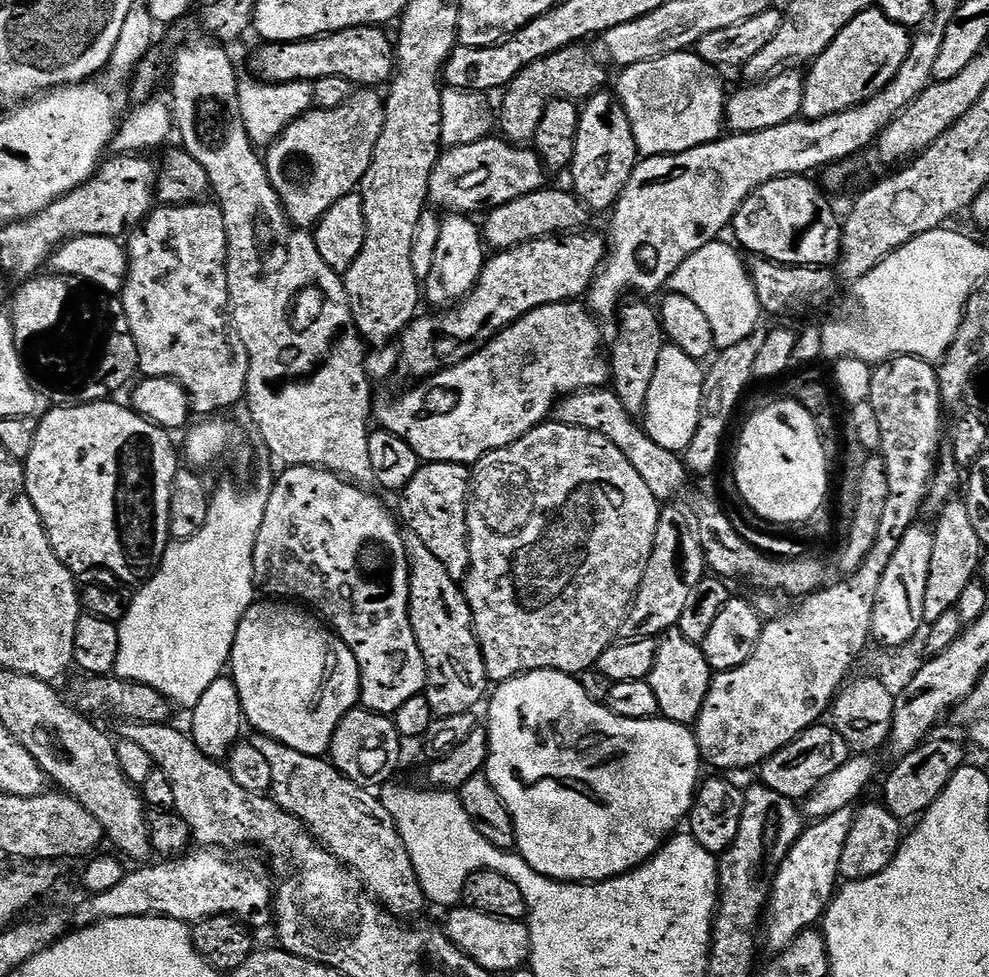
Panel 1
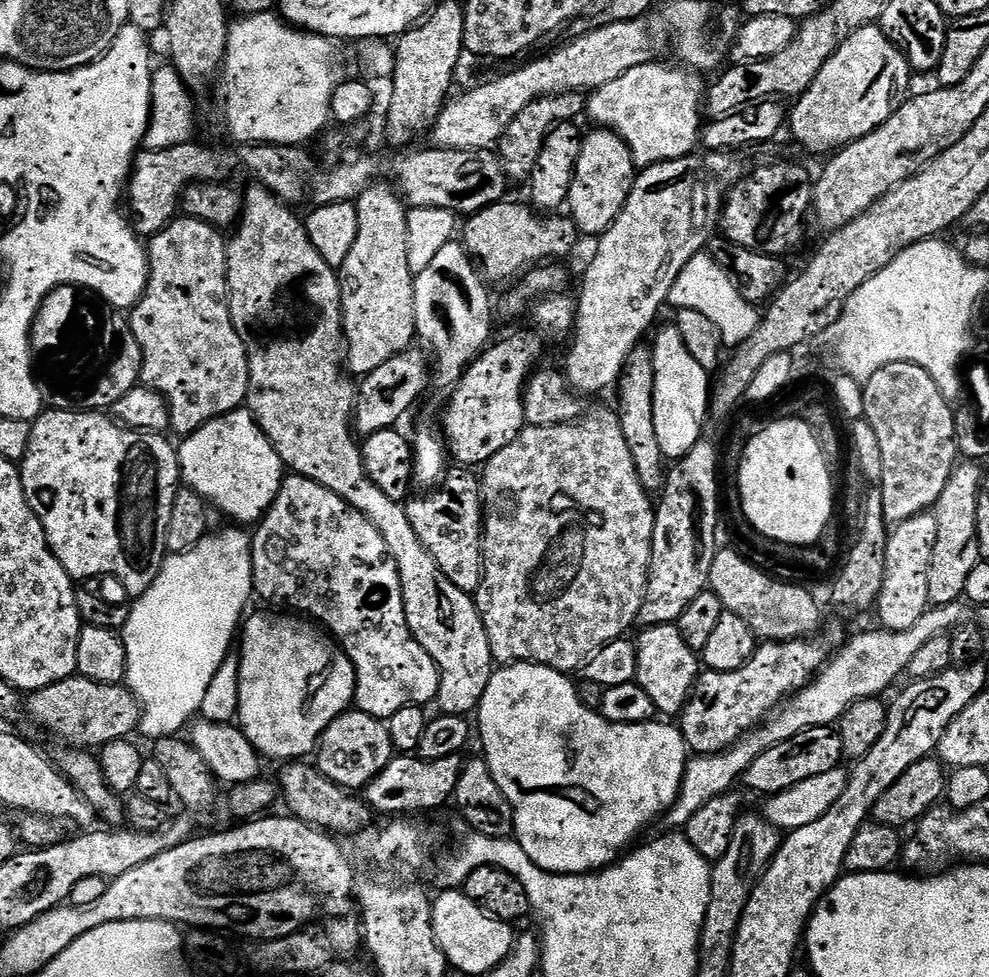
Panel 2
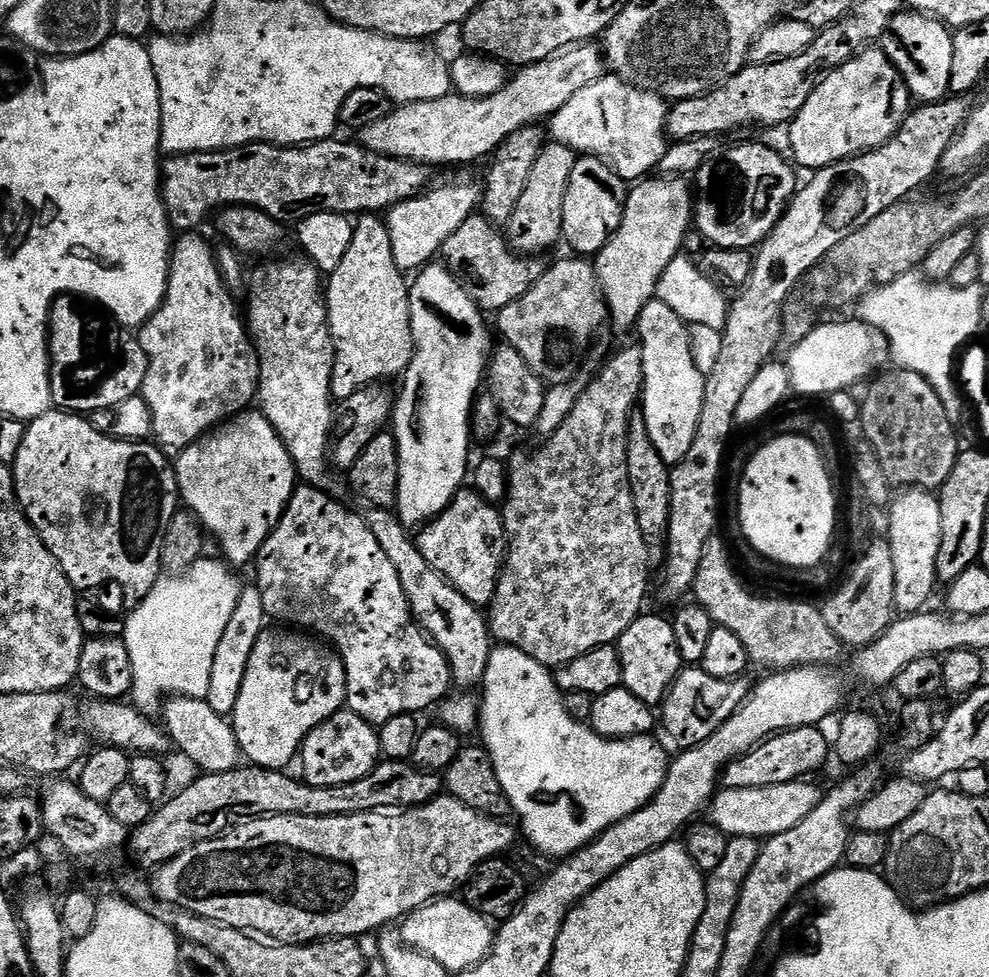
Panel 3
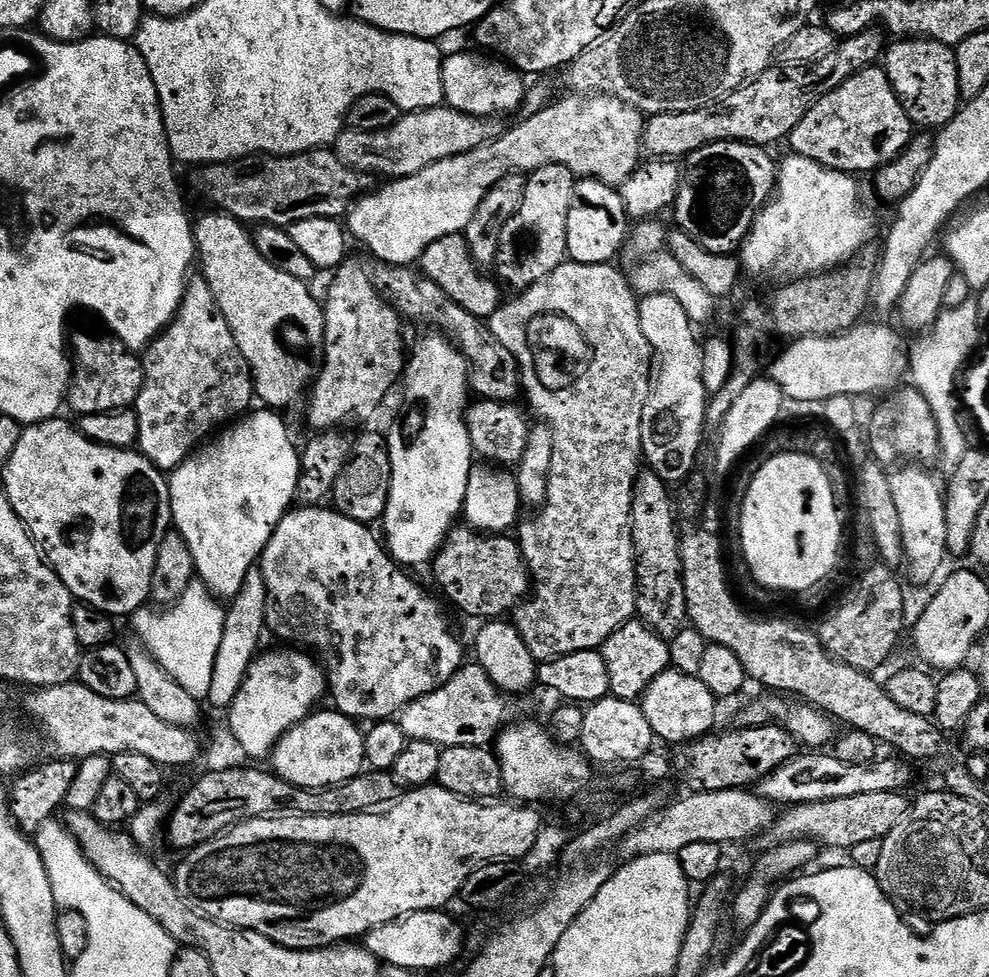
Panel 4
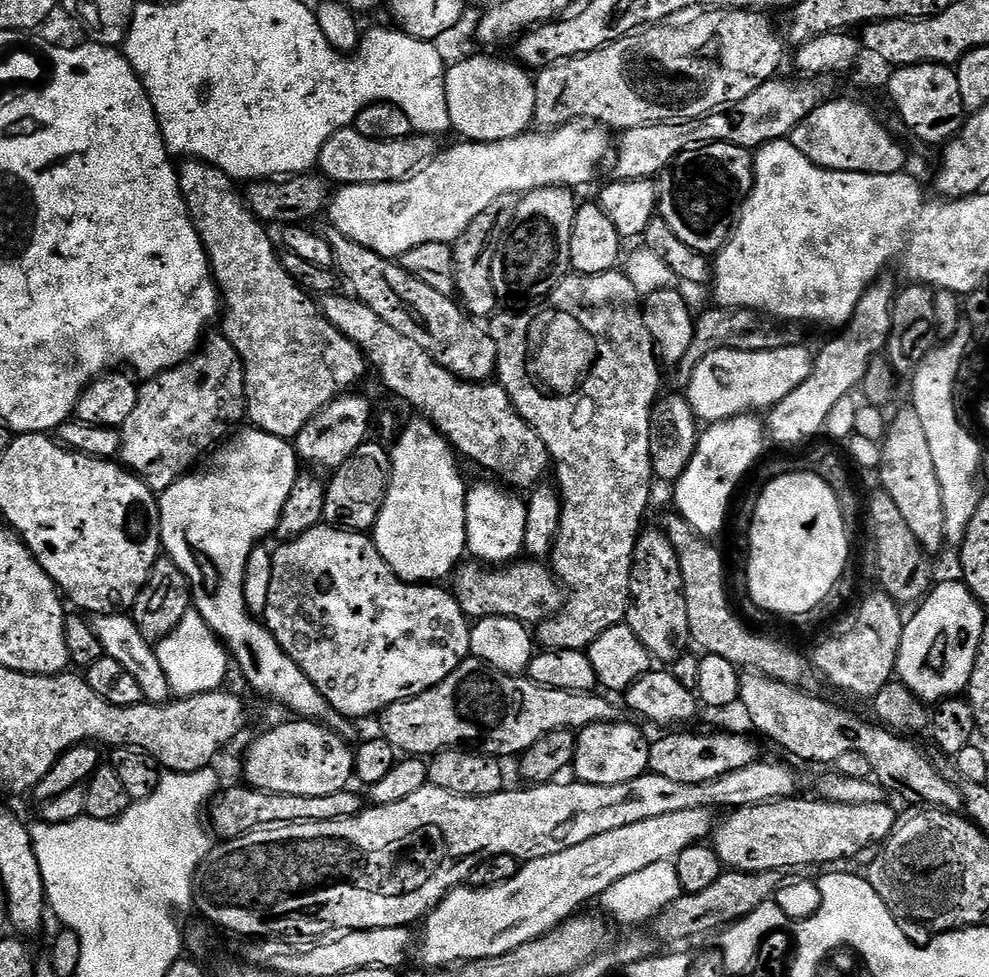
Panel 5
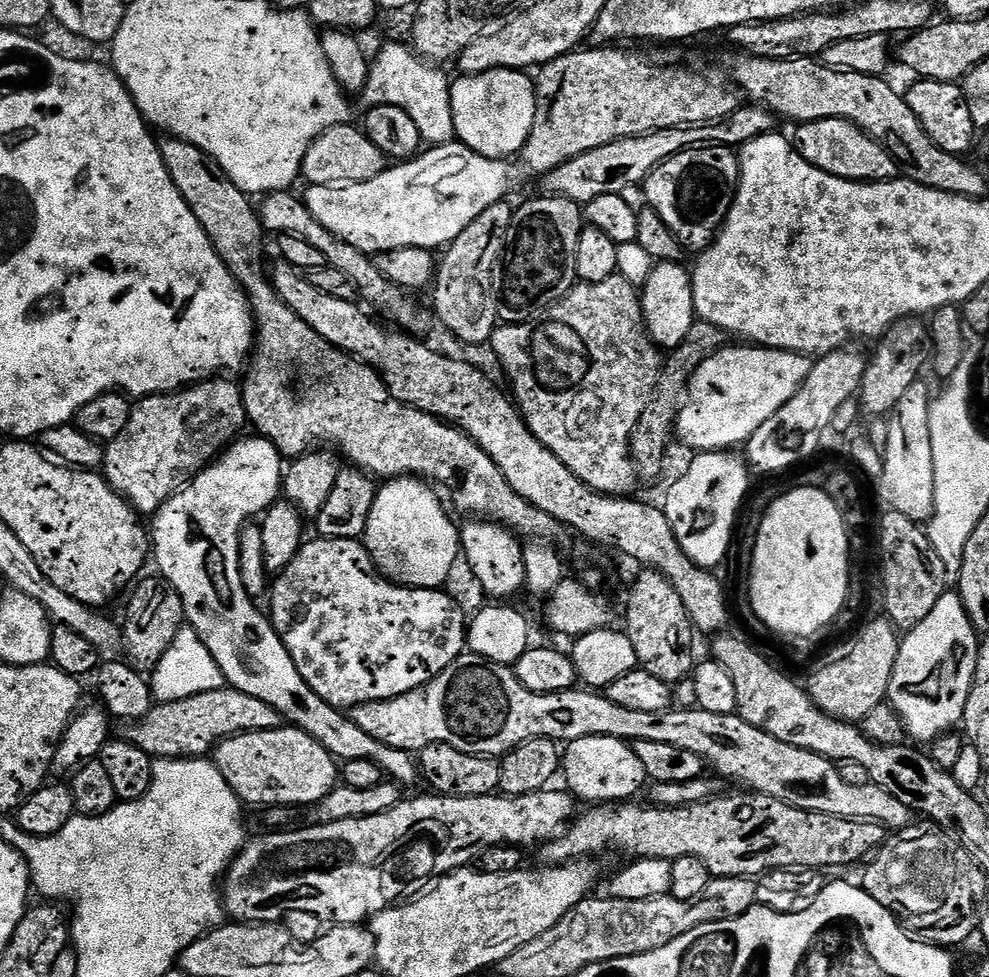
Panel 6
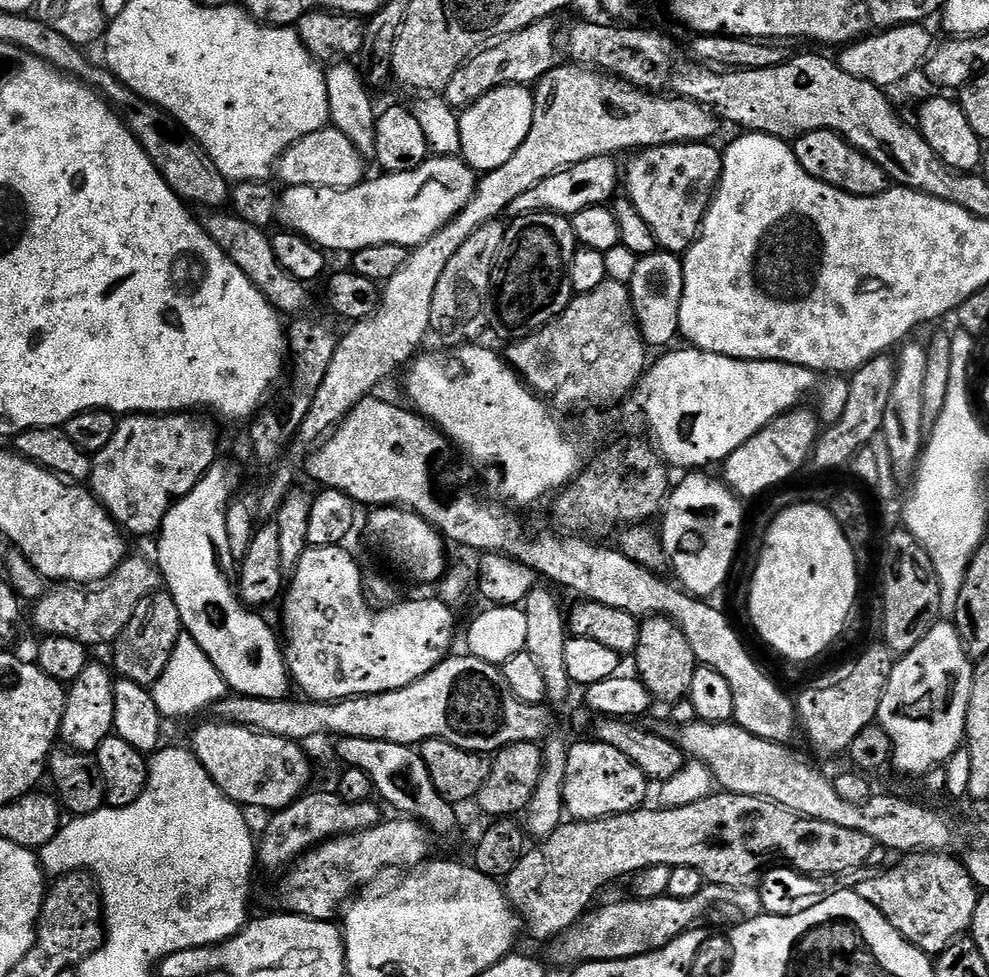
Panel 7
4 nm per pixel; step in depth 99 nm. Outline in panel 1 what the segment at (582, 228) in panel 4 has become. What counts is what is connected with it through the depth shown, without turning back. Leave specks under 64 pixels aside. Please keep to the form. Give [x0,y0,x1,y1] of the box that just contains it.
[570,90,637,213]

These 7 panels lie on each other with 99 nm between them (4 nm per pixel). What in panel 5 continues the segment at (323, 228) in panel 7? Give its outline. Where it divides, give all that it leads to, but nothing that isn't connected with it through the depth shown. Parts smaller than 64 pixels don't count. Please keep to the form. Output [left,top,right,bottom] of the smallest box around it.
[326,122,609,258]

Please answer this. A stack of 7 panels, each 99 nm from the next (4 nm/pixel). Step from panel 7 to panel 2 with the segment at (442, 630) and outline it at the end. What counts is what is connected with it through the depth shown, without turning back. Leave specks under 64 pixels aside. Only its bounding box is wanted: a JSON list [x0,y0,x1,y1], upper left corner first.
[251,474,440,722]

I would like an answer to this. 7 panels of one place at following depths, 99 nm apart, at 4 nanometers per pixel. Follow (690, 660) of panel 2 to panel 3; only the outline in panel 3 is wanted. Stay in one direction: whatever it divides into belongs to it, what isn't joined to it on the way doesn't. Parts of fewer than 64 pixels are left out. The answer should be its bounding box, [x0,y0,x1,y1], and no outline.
[618,614,685,706]

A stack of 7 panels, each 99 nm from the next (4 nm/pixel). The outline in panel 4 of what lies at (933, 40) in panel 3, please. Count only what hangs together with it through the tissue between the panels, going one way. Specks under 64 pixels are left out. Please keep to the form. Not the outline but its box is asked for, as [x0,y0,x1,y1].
[882,40,962,130]

